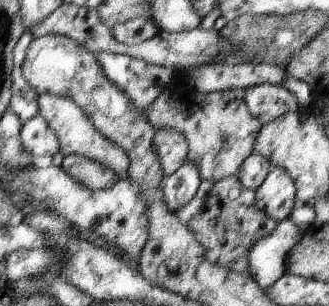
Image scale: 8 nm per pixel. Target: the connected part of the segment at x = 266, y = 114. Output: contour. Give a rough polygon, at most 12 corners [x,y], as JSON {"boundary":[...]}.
{"boundary":[[282,84],[242,90],[253,118],[262,124],[300,110]]}

